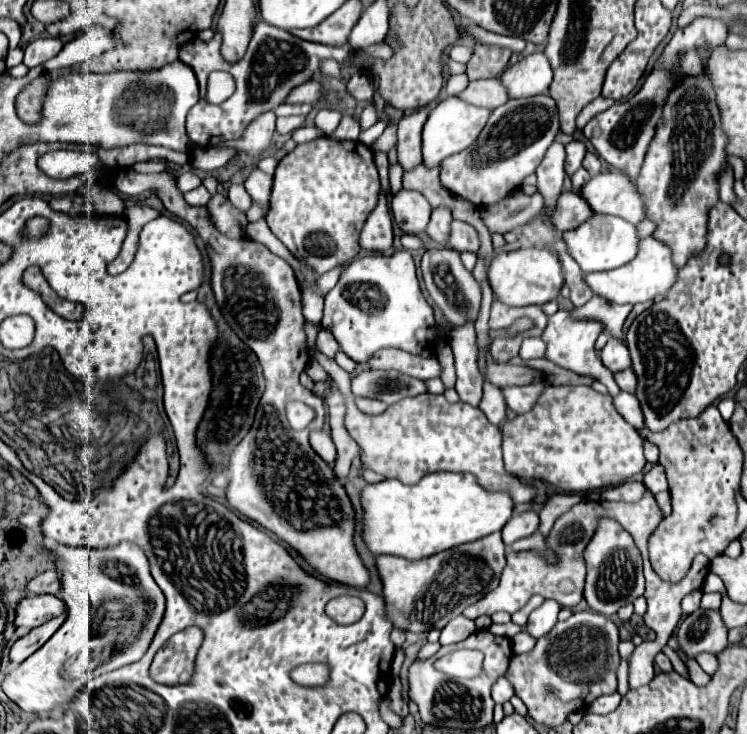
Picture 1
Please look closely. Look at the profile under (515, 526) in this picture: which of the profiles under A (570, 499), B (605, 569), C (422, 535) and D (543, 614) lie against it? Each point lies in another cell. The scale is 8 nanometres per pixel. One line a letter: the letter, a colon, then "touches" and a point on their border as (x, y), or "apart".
A: touches (539, 521)
B: apart
C: touches (506, 522)
D: apart

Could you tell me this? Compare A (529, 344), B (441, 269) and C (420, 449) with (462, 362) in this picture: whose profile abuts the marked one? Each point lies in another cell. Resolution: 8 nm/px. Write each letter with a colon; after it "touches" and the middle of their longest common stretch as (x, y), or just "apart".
A: apart
B: touches (461, 326)
C: touches (468, 403)

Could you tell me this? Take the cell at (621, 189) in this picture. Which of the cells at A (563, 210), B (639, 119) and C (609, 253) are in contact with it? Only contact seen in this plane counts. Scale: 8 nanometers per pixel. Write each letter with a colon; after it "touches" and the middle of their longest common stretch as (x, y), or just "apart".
A: touches (585, 201)
B: touches (623, 173)
C: touches (616, 216)

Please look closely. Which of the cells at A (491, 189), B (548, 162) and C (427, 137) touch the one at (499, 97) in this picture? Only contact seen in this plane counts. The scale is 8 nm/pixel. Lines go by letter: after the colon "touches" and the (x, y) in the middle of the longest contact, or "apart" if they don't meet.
A: touches (501, 104)
B: apart
C: touches (473, 104)

